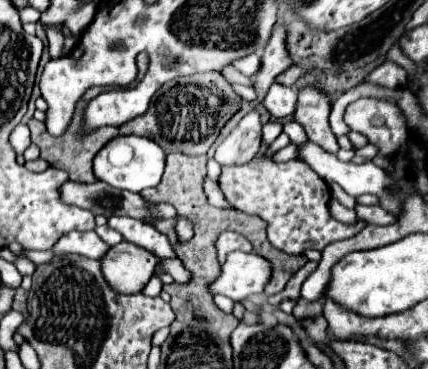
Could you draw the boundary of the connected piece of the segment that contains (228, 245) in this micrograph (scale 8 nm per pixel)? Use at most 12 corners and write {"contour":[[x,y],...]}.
{"contour":[[222,232],[218,260],[234,250],[250,252],[252,244],[238,232]]}

